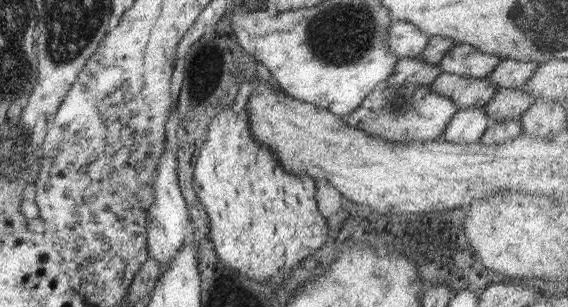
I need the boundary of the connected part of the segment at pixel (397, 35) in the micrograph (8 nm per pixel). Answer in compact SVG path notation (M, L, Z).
M392 21L390 26L387 26L386 33L390 53L398 55L400 59L418 57L428 46L431 37L408 21Z

